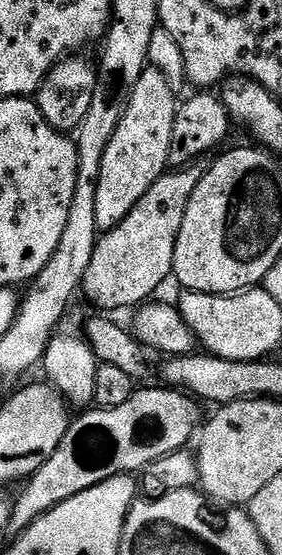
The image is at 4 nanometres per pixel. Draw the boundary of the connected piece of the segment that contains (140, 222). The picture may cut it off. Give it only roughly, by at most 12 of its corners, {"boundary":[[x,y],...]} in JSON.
{"boundary":[[212,160],[164,171],[100,234],[81,288],[115,313],[172,278]]}

